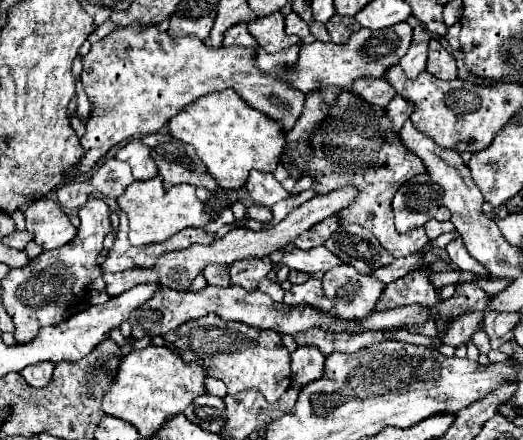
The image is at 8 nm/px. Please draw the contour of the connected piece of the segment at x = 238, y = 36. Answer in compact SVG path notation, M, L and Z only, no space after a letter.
M232 25L232 29L228 29L228 33L224 33L224 45L242 45L242 47L258 47L258 43L254 41L254 37L248 33L246 25Z

